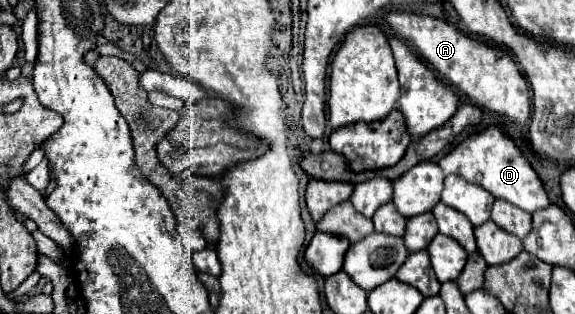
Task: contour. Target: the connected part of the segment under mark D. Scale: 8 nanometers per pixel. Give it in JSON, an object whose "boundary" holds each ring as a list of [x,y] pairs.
{"boundary":[[[490,127],[482,133],[468,137],[460,145],[456,145],[448,155],[444,155],[438,165],[444,171],[444,175],[464,177],[468,183],[484,187],[496,199],[508,201],[526,213],[536,213],[550,205],[550,199],[540,177],[526,161],[526,157],[518,151],[510,135],[506,135],[500,127]]]}

